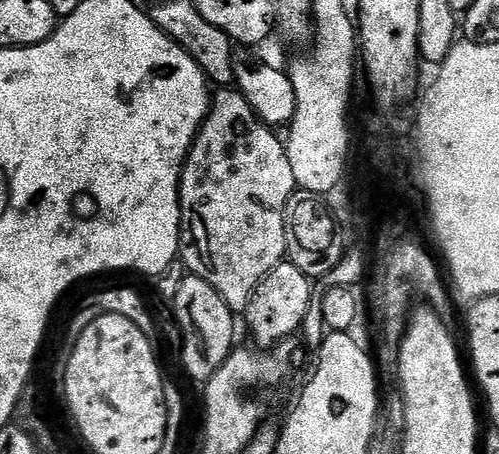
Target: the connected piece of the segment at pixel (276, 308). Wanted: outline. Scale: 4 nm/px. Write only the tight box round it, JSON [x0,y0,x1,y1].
[243,260,315,348]

